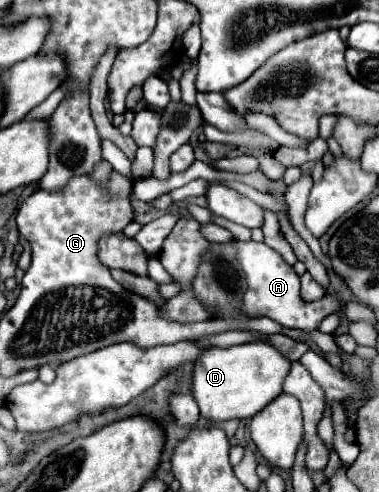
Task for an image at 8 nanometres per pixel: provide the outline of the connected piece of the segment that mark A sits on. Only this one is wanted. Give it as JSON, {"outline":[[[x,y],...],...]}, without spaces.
{"outline":[[[237,242],[239,248],[239,264],[247,278],[247,292],[243,296],[243,314],[255,318],[255,316],[267,316],[275,322],[279,322],[283,328],[295,328],[303,332],[313,332],[319,328],[321,320],[333,312],[339,312],[343,308],[343,302],[337,294],[329,292],[321,300],[305,302],[301,298],[299,290],[299,276],[293,272],[293,266],[285,264],[285,260],[267,244],[257,242]]]}

